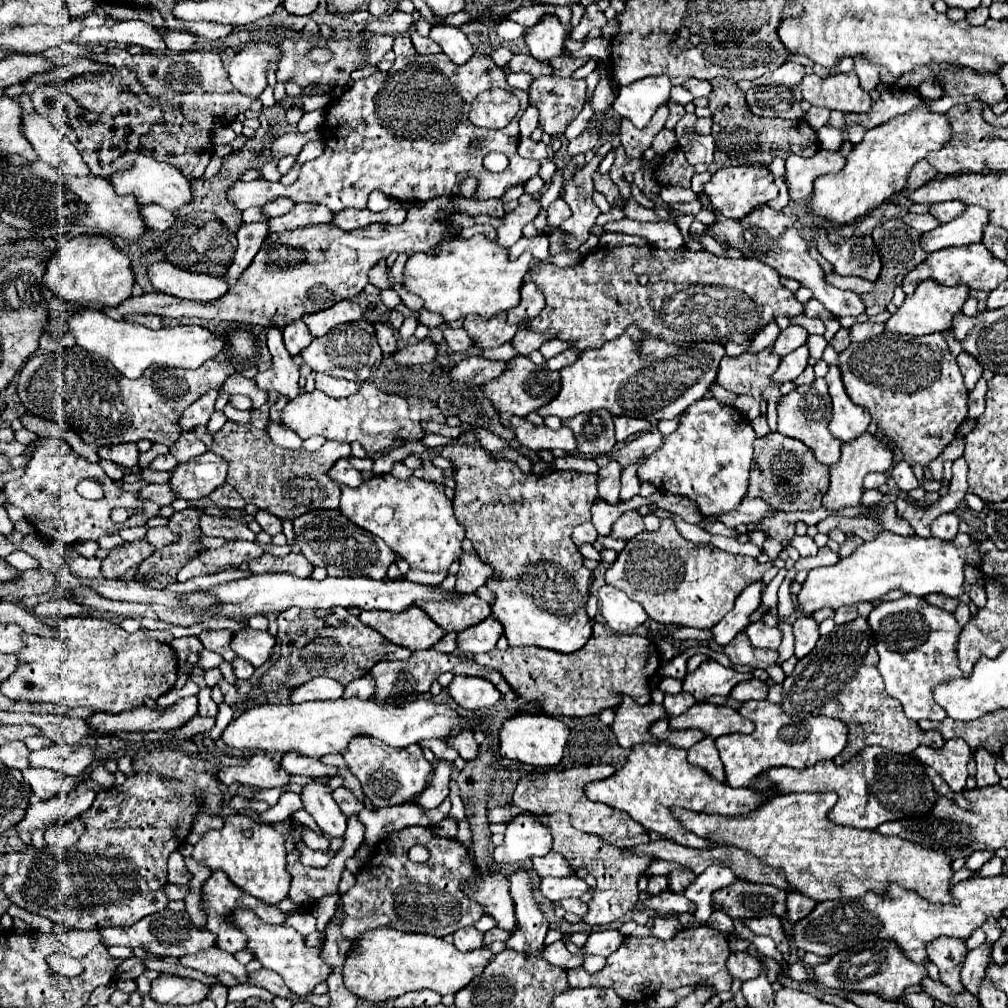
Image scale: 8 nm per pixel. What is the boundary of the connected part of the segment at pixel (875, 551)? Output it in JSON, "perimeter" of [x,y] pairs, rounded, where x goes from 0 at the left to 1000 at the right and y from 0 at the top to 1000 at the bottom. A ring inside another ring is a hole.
{"perimeter":[[[875,526],[869,536],[857,538],[847,546],[847,550],[833,554],[831,560],[804,565],[790,591],[790,605],[796,611],[806,611],[813,603],[831,605],[835,601],[847,601],[851,597],[867,597],[883,585],[895,585],[907,591],[931,587],[950,593],[956,589],[956,562],[964,560],[972,563],[972,550],[968,540],[970,538],[964,534],[964,540],[960,544],[948,544],[944,542],[944,538],[931,534],[893,532]]]}

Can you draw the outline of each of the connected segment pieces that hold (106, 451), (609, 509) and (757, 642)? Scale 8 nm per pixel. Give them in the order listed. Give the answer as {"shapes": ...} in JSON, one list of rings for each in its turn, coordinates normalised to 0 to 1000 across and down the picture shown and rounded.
{"shapes":[[[[117,440],[117,442],[101,442],[97,444],[99,454],[107,454],[113,460],[123,460],[123,462],[133,462],[137,458],[137,444],[135,440]]],[[[593,494],[587,502],[587,520],[591,522],[593,530],[605,530],[607,526],[607,520],[617,512],[623,498],[617,498],[617,500],[603,500],[603,498],[597,498],[597,494]]],[[[756,617],[744,619],[740,623],[740,629],[742,629],[746,641],[750,641],[750,643],[768,643],[768,645],[772,645],[774,635],[776,635],[776,629],[774,629],[772,623],[762,623]]]]}

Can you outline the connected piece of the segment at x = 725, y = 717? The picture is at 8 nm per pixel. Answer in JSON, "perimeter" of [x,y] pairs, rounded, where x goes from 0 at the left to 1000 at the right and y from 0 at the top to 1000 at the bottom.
{"perimeter":[[[704,696],[688,698],[679,708],[665,712],[663,718],[665,718],[665,724],[690,722],[690,724],[696,724],[696,728],[704,732],[712,732],[712,730],[726,728],[726,726],[744,728],[748,724],[748,718],[736,712],[728,702],[710,700]]]}

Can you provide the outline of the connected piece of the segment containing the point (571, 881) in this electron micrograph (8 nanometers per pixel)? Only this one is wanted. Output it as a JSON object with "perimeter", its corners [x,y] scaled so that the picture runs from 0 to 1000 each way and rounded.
{"perimeter":[[[560,869],[560,871],[538,871],[536,873],[536,885],[546,893],[558,893],[558,891],[575,891],[579,885],[583,885],[583,877],[573,869]]]}

